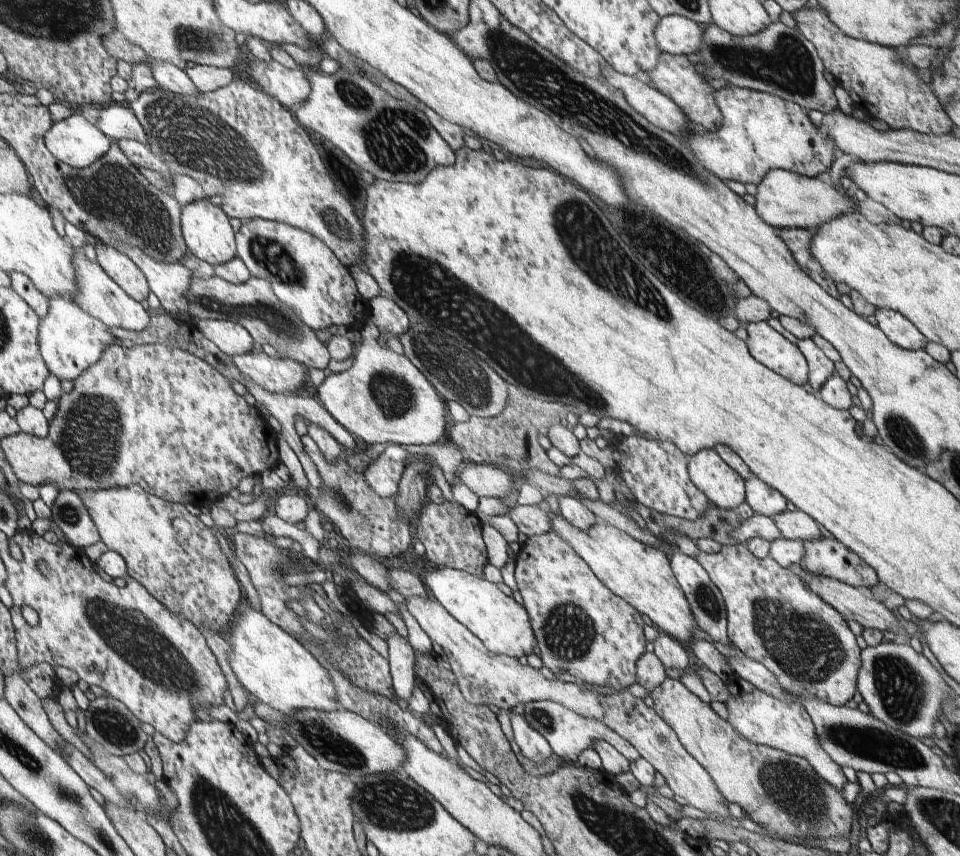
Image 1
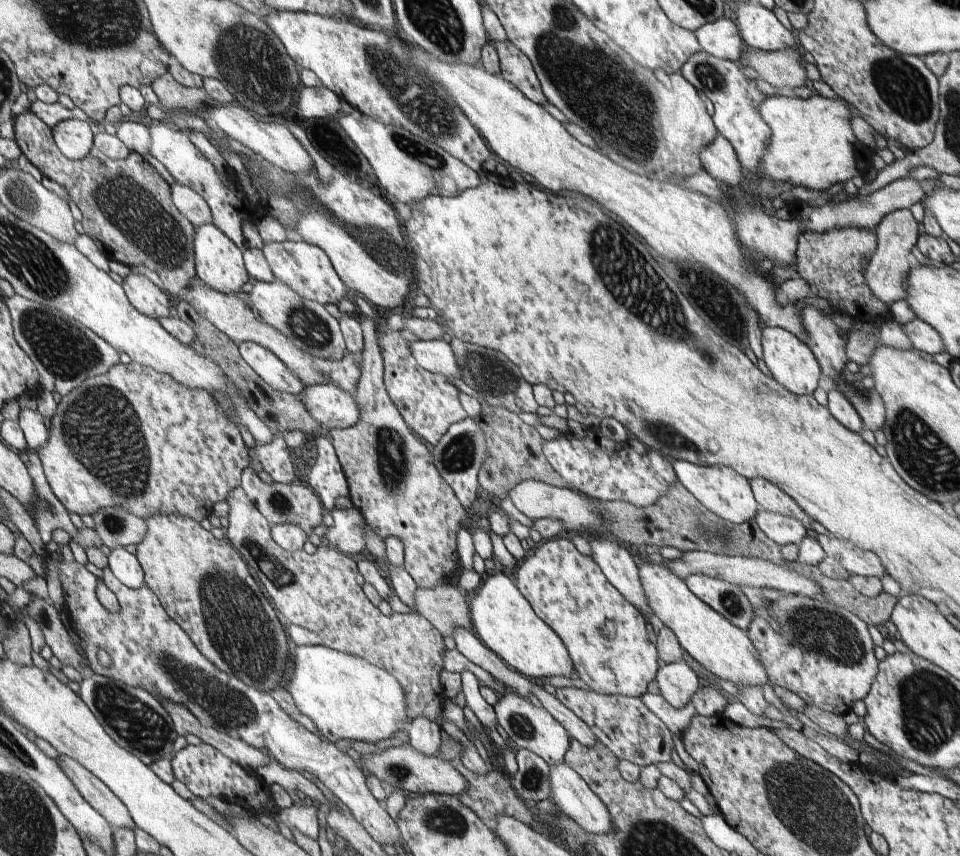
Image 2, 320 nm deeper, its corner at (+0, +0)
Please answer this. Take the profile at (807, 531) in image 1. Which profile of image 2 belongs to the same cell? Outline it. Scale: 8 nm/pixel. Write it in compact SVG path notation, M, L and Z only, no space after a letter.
M816 534L821 547L830 557L837 558L852 575L882 578L888 575L883 560L872 551L862 550L846 539Z

